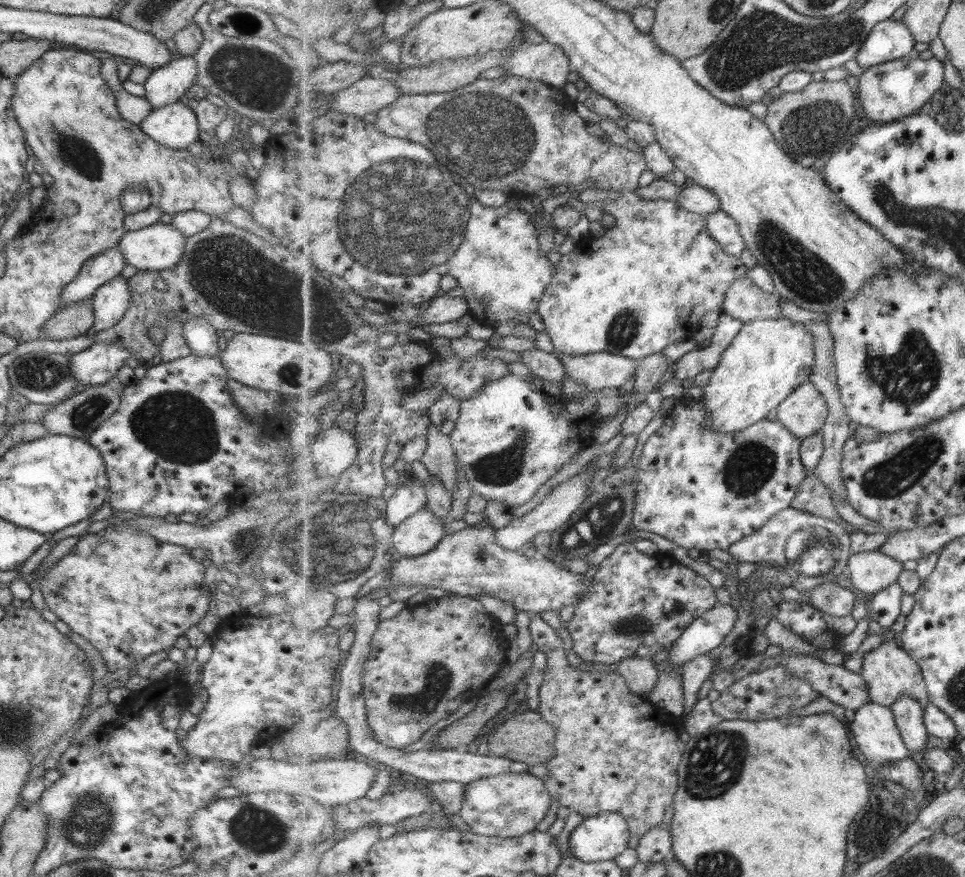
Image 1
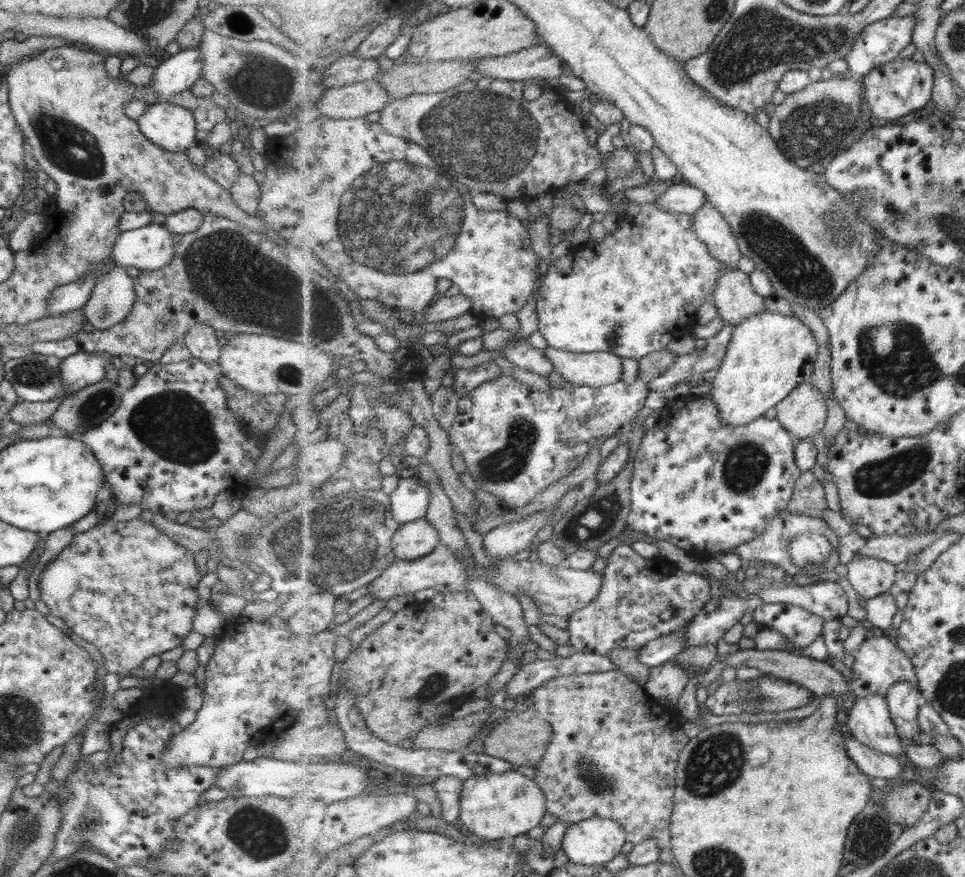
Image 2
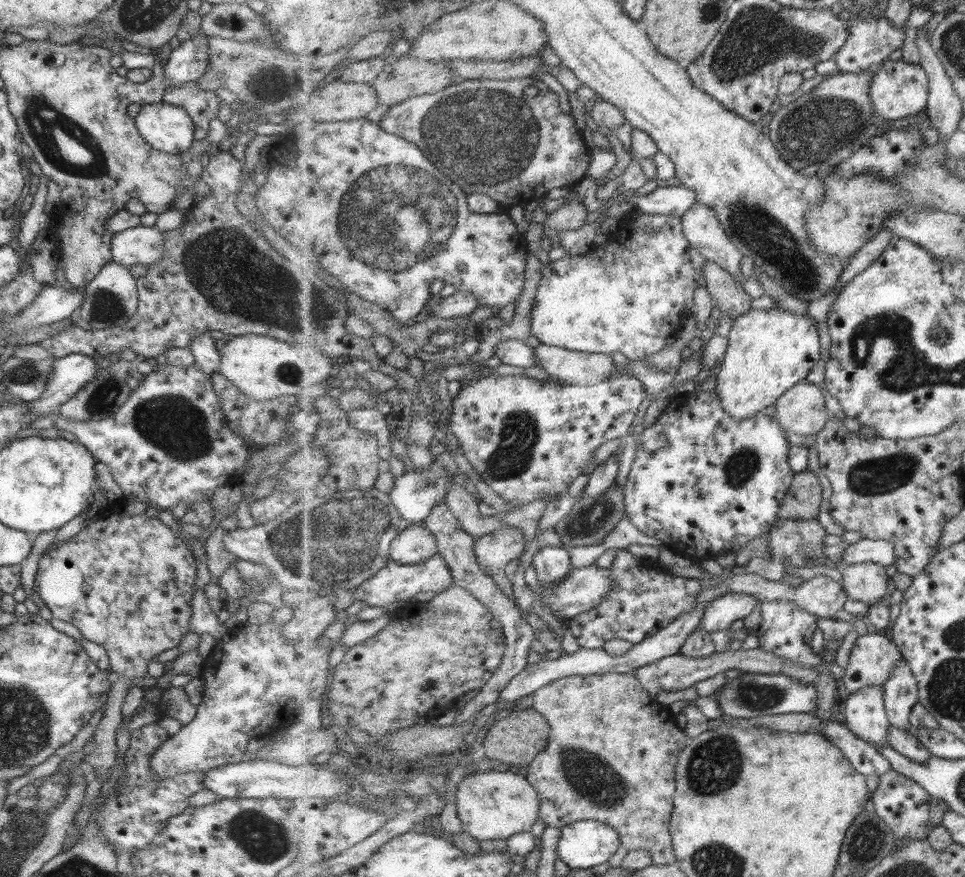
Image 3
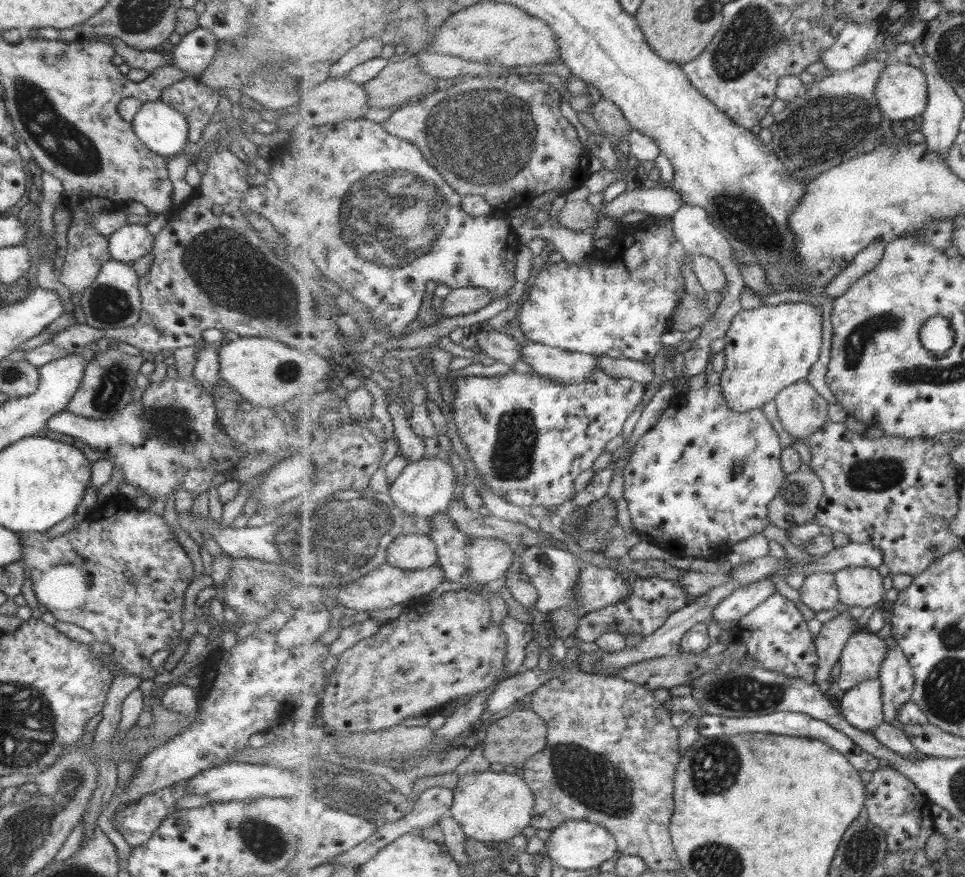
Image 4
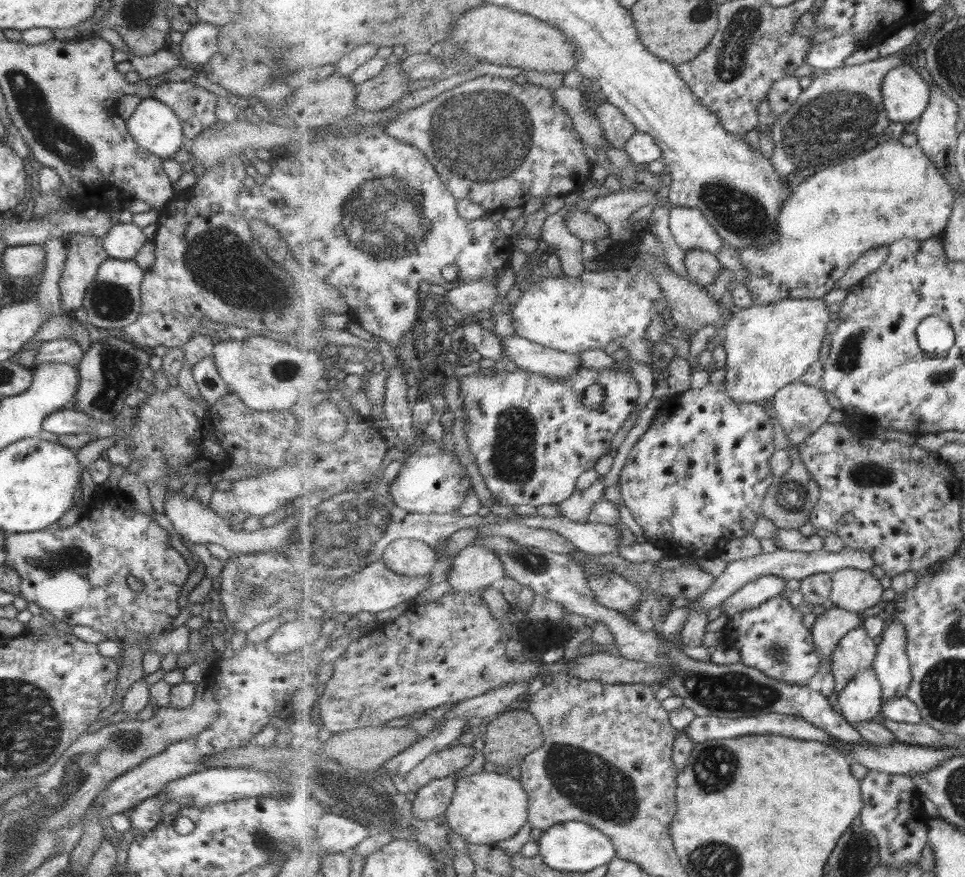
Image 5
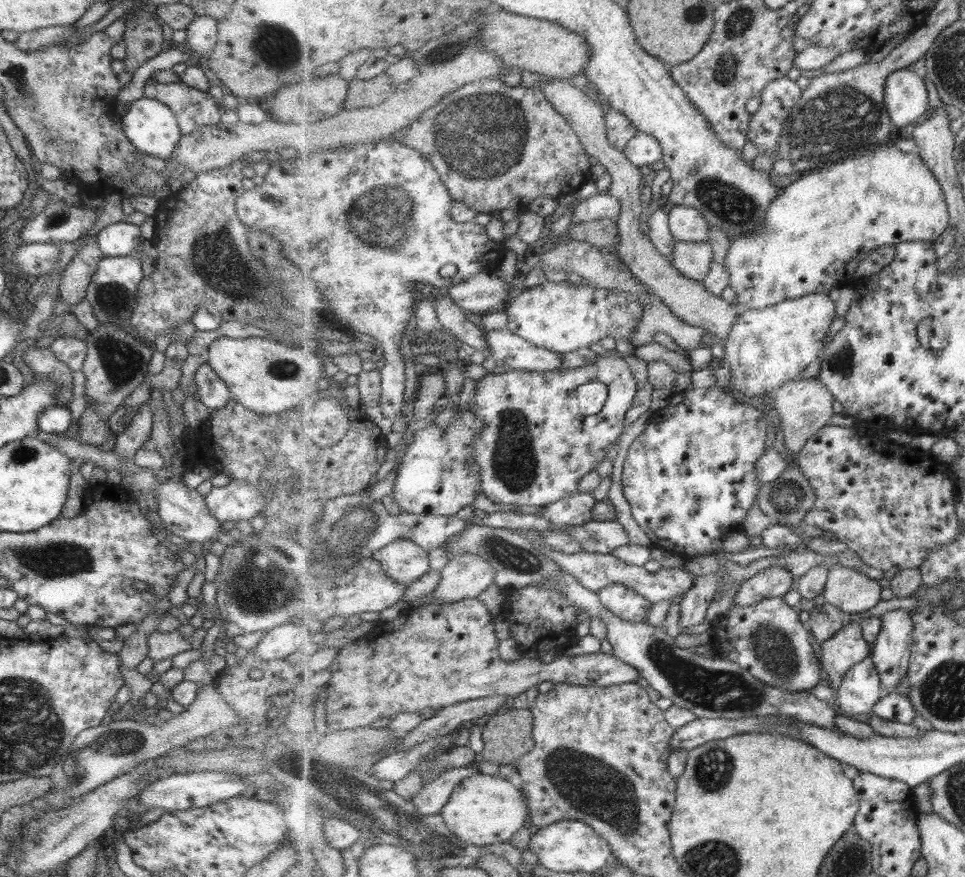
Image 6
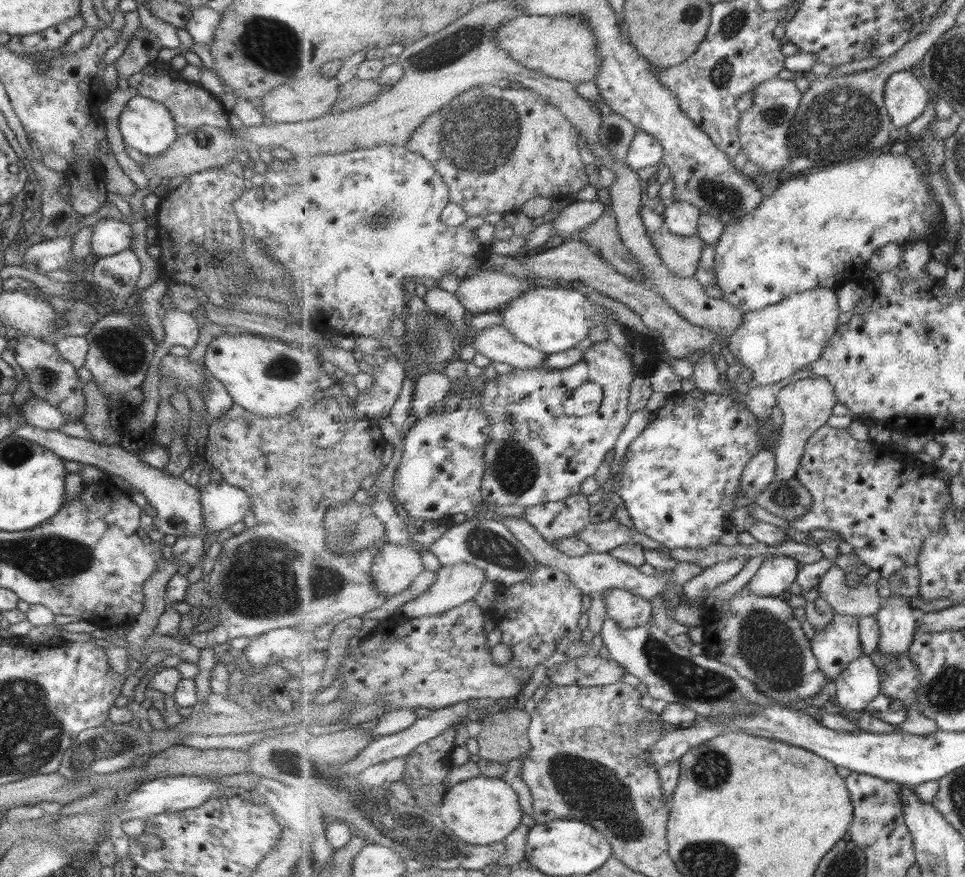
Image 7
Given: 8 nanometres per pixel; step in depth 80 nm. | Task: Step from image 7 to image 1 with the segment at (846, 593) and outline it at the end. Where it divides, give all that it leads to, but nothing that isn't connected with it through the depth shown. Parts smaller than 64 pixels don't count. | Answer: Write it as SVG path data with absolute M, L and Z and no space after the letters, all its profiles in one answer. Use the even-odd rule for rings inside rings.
M880 550L853 553L847 567L854 588L869 597L898 582L904 571L899 559L887 556Z

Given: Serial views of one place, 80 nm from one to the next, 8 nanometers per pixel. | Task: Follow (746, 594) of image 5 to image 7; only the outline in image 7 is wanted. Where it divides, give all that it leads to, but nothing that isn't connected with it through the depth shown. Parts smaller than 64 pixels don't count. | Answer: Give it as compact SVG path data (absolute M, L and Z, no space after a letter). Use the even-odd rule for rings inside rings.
M777 555L764 559L757 573L745 585L755 596L787 598L789 586L798 579L800 564L795 557Z

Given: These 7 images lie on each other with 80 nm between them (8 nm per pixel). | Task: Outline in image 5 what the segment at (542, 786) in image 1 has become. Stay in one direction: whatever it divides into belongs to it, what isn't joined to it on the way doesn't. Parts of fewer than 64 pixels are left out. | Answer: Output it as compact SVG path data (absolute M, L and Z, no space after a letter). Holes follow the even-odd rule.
M483 770L456 779L455 796L445 815L450 828L466 838L468 843L494 846L496 842L513 838L528 822L530 796L520 779Z

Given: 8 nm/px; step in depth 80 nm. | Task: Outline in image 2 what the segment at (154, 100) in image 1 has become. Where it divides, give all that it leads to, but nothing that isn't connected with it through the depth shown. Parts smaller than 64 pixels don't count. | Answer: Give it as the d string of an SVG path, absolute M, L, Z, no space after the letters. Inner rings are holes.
M199 45L192 47L180 49L173 56L165 55L154 69L149 85L158 94L158 102L169 102L175 93L189 89L202 76L203 58L199 54Z

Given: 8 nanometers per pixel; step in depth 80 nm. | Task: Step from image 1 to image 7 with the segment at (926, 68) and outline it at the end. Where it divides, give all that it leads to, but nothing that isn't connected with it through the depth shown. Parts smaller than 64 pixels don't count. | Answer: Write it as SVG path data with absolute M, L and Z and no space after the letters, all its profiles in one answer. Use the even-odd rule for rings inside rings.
M912 70L895 72L885 86L888 112L895 126L909 126L929 104L929 90L917 80Z

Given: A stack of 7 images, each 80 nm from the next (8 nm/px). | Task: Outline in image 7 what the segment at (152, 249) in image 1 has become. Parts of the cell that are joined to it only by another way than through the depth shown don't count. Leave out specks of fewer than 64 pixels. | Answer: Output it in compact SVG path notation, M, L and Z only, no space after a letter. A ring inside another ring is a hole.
M99 219L92 226L89 239L91 252L97 257L111 256L130 248L131 227L124 219Z

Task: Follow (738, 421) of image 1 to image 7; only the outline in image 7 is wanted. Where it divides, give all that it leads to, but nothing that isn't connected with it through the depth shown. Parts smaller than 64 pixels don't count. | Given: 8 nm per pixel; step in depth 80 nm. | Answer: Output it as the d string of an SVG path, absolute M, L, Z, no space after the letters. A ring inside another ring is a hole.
M814 288L794 294L777 304L758 311L745 311L740 328L729 337L729 350L741 362L741 369L750 368L753 380L749 387L775 384L783 378L793 376L807 364L814 363L829 344L831 337L838 332L837 320L842 310L839 306L836 289Z

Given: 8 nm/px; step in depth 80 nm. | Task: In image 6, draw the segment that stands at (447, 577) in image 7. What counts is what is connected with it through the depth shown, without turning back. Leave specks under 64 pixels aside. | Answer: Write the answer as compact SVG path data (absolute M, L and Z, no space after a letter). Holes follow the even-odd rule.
M471 553L462 554L457 558L450 559L441 570L441 580L433 591L433 595L429 594L424 600L416 601L413 605L430 602L432 599L436 602L459 602L467 598L478 597L496 582L495 573L494 566L488 560Z

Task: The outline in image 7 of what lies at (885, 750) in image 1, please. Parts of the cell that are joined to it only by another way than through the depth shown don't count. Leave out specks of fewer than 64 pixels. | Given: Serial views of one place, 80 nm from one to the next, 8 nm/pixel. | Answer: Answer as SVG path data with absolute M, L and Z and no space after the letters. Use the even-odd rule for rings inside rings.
M870 656L850 662L843 673L833 683L836 685L836 698L846 712L865 711L867 705L882 694L880 668Z

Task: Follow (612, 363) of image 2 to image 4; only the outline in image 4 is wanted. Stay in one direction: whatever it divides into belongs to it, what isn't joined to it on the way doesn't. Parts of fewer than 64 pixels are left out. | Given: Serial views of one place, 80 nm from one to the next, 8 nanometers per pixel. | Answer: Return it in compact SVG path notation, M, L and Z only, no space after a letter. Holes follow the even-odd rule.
M527 339L522 344L522 358L538 375L565 384L579 384L590 379L600 364L596 355L571 352Z

